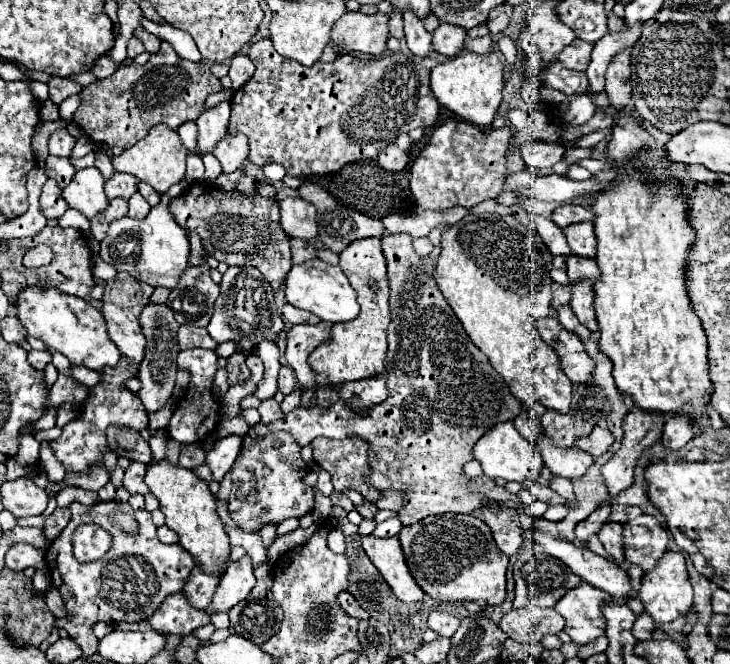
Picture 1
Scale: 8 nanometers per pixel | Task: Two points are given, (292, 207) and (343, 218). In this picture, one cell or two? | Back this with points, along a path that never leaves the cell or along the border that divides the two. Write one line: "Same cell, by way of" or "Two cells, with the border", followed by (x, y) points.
Two cells, with the border (300, 197), (316, 207), (316, 220), (319, 228), (317, 237)

